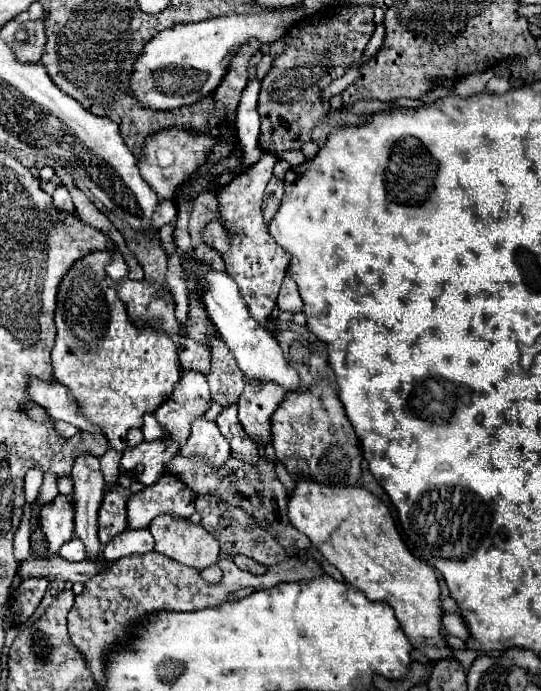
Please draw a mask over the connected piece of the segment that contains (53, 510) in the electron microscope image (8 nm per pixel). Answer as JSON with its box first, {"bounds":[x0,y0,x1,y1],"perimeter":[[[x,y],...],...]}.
{"bounds":[39,496,73,556],"perimeter":[[[59,496],[57,500],[41,506],[39,524],[49,544],[49,554],[55,556],[59,548],[73,538],[73,504],[65,496]]]}

